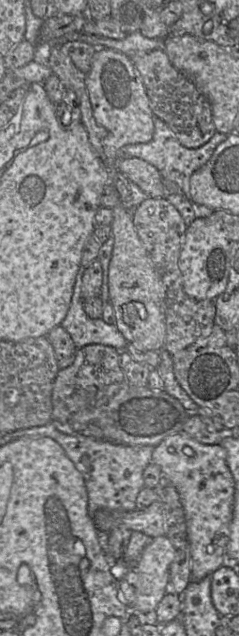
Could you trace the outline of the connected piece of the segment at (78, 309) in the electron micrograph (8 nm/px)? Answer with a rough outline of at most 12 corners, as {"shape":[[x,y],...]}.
{"shape":[[85,268],[76,275],[71,304],[60,326],[77,349],[90,344],[123,351],[115,325],[91,319],[81,295]]}

